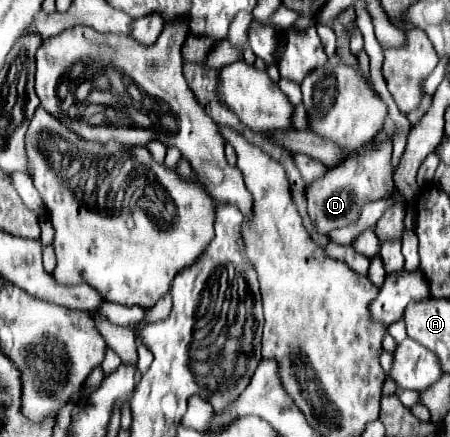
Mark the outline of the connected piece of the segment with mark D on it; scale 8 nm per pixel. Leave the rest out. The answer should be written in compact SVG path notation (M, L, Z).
M382 126L376 136L382 138L382 142L378 142L378 150L366 150L366 154L358 154L358 158L342 162L342 166L328 170L322 178L306 186L308 214L320 234L328 234L334 228L354 224L358 220L358 210L362 210L366 202L374 202L396 192L392 178L394 176L392 142L386 142L386 126Z

